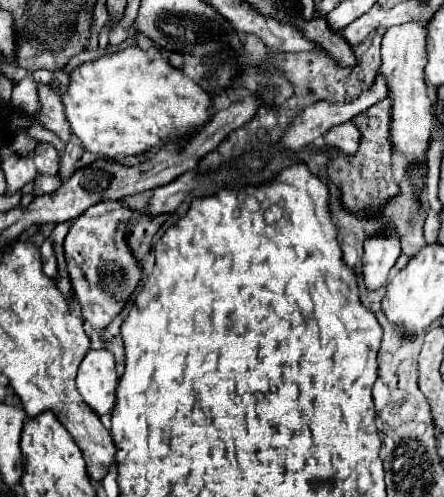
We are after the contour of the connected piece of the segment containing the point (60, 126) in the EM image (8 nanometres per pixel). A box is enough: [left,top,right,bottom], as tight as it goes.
[34,85,70,143]

